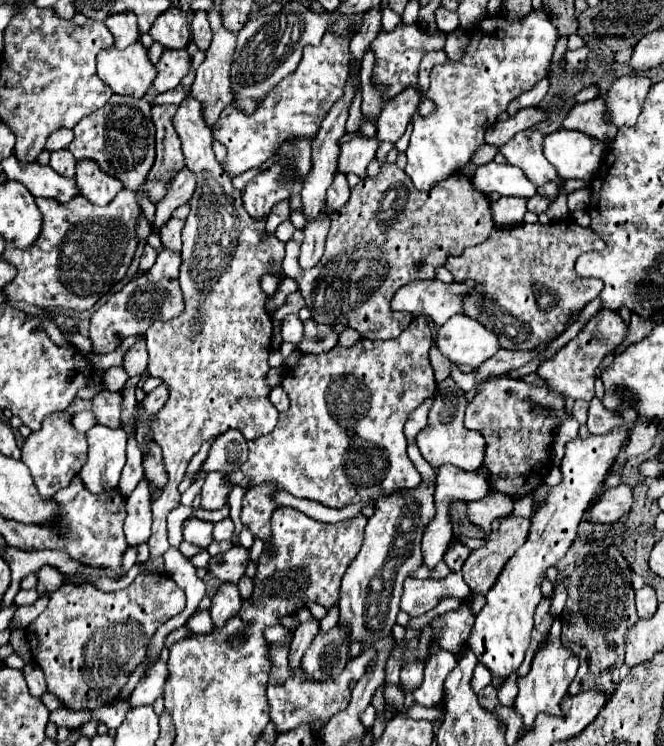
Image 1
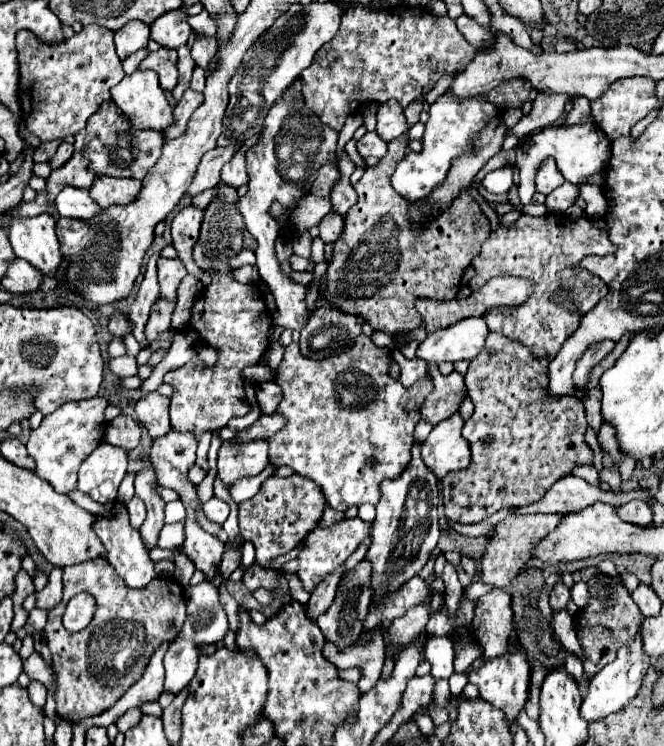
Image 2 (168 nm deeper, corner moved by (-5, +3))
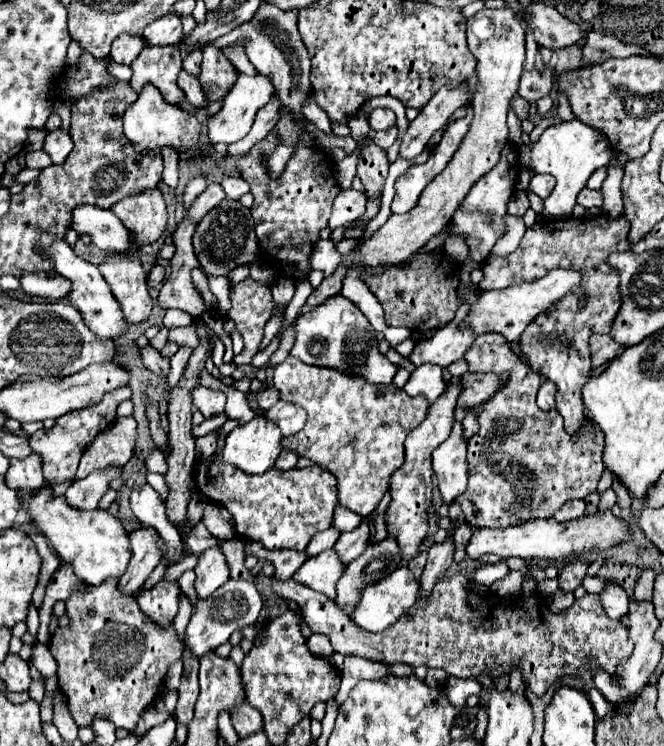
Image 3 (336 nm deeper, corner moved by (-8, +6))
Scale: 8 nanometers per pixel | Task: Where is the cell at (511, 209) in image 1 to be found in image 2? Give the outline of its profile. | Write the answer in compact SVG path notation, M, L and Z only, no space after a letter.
M582 123L582 125L550 125L544 127L540 133L534 133L526 139L522 139L516 145L516 167L520 171L520 201L522 205L528 205L534 195L534 177L542 165L544 159L552 157L556 161L558 171L564 175L568 183L582 185L590 175L600 173L606 169L610 157L612 157L612 141L596 127L596 123Z

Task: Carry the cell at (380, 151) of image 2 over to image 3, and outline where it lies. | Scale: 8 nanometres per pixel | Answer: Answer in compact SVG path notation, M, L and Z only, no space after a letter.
M393 126L393 128L389 128L389 130L375 132L373 144L377 144L377 146L383 148L383 150L389 150L389 146L395 142L395 138L397 138L397 126Z

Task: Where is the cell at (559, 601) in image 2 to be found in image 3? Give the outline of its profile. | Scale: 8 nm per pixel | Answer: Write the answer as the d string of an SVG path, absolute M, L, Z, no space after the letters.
M579 558L579 560L567 564L565 568L561 568L559 576L557 576L559 590L561 592L573 592L577 586L581 586L581 580L587 574L587 566L589 566L589 562L583 560L583 558Z

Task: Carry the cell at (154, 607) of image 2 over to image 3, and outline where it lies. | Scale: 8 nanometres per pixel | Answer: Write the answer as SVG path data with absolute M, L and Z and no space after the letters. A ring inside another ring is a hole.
M107 580L107 584L99 584L99 588L85 584L81 590L75 590L67 600L65 614L69 618L69 626L59 626L53 632L49 650L59 664L59 690L67 698L73 720L77 726L87 726L93 718L105 718L117 728L133 730L139 714L155 700L167 668L175 660L181 660L185 648L183 640L177 636L175 628L159 628L159 624L147 620L135 596L127 596L127 592L119 590L119 580ZM89 610L95 614L87 616Z

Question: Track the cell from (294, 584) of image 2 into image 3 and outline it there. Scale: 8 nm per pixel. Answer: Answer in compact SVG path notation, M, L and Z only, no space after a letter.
M331 527L327 530L318 532L315 536L313 536L305 551L310 556L317 556L322 551L331 549L338 540L339 536L340 532L333 530Z

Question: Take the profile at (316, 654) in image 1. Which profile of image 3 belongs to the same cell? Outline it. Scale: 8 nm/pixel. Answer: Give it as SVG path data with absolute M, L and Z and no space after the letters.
M393 536L371 544L359 558L355 558L345 574L337 582L337 608L345 610L349 616L359 602L359 592L367 584L375 584L377 580L387 578L399 566L399 548Z

